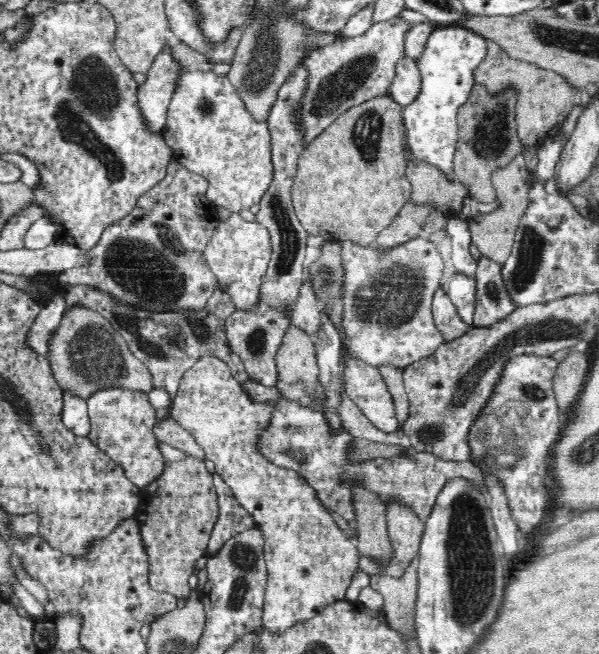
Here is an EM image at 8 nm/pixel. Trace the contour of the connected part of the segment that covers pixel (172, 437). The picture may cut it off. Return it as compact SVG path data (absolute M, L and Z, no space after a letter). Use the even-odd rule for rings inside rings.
M169 414L155 421L153 431L157 440L166 442L166 444L170 444L170 446L180 449L187 454L197 456L197 458L205 459L205 452L196 442L192 433L182 428L176 420L170 418Z

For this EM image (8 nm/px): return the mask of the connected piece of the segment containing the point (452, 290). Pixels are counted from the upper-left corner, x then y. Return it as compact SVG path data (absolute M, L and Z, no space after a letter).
M456 272L449 278L448 282L442 284L442 288L455 304L460 318L468 324L473 324L477 295L477 281L474 275Z

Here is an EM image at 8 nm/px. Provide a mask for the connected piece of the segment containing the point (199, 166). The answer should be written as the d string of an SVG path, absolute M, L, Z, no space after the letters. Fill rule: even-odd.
M182 66L166 118L166 126L162 130L164 141L172 150L174 160L207 180L206 197L211 204L224 206L231 212L240 212L260 203L262 196L272 186L274 165L270 129L266 122L259 122L252 117L227 76Z

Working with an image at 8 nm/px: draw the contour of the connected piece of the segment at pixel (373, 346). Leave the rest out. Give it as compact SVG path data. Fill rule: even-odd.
M420 234L416 237L412 237L409 240L402 241L397 245L392 245L391 247L380 247L378 243L368 243L367 245L362 245L358 241L351 240L350 237L342 237L338 242L339 250L341 253L341 311L342 318L340 318L340 331L341 324L344 324L344 330L346 330L346 340L348 340L348 348L352 352L352 356L357 359L364 360L364 363L368 365L380 368L382 366L392 366L398 368L404 368L408 364L412 364L413 361L420 360L421 357L428 356L433 352L434 349L438 348L440 344L444 344L445 340L440 334L440 331L435 325L431 304L432 299L434 299L434 294L439 290L440 282L442 282L442 271L444 270L444 262L441 258L440 253L434 249L434 245L428 241L428 236L426 234Z

